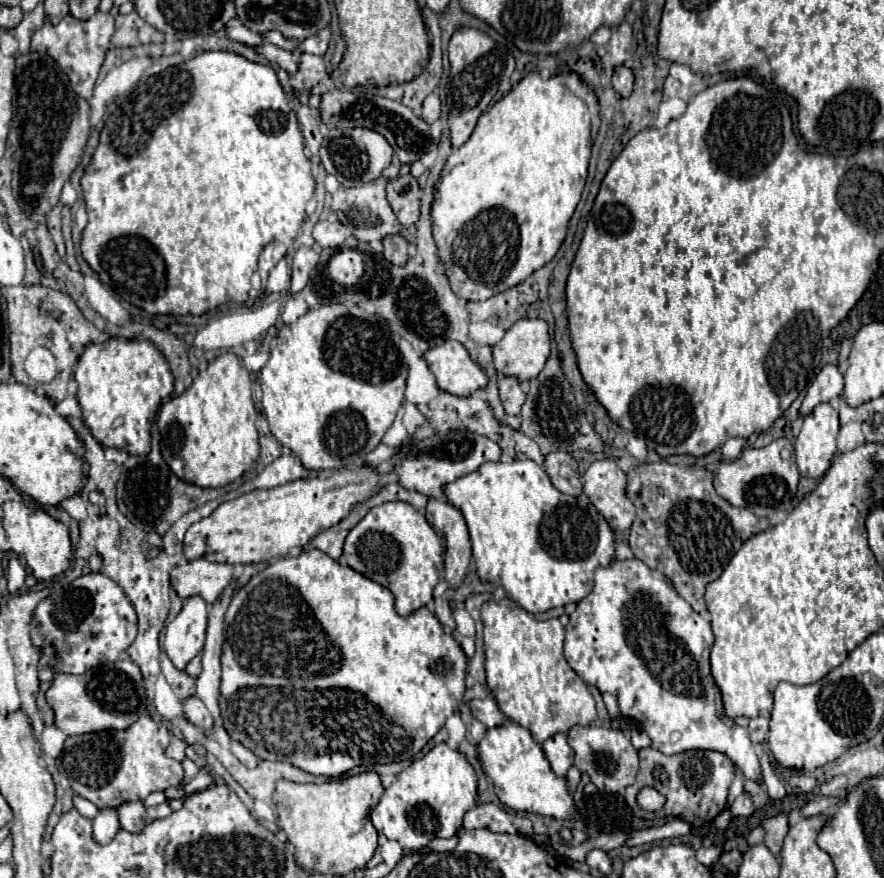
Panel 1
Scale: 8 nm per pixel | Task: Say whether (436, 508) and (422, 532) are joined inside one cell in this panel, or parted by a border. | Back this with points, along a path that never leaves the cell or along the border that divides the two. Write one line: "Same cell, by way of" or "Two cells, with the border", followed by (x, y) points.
Two cells, with the border (424, 513), (426, 520), (433, 526), (433, 529), (435, 529), (435, 531), (438, 534), (440, 534), (443, 540), (443, 579)

